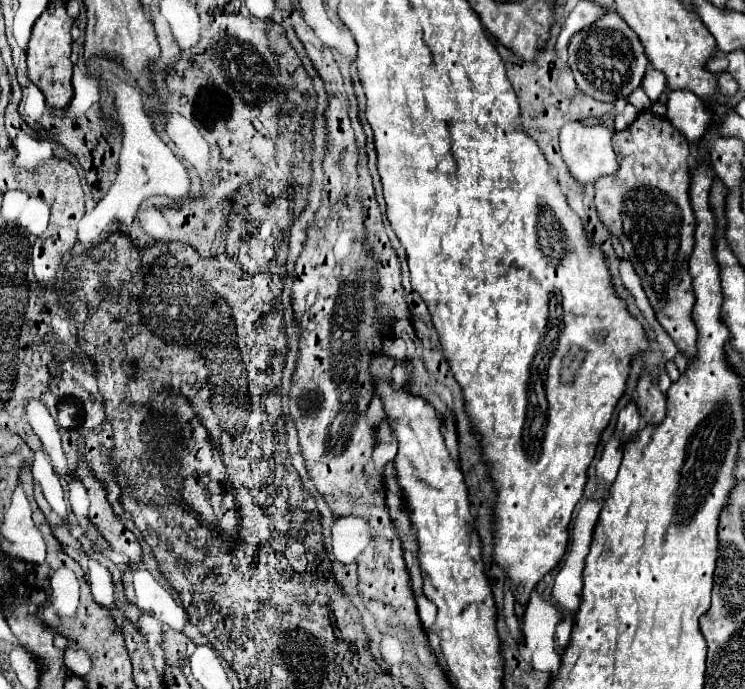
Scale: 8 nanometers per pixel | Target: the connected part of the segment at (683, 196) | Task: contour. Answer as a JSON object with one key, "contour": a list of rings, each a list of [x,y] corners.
{"contour":[[[650,110],[640,112],[636,122],[612,136],[612,146],[618,160],[618,170],[596,182],[596,208],[606,228],[622,242],[624,252],[630,256],[636,274],[642,280],[642,288],[656,312],[658,322],[670,334],[676,348],[692,362],[696,358],[698,328],[692,320],[692,308],[696,302],[692,290],[692,276],[688,272],[688,260],[694,250],[696,216],[690,204],[690,148],[688,140],[666,120]]]}

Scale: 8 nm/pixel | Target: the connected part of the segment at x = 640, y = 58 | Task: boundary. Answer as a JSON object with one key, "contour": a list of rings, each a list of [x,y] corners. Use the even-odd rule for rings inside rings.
{"contour":[[[606,12],[592,26],[580,30],[572,38],[568,54],[568,64],[572,68],[578,88],[600,102],[618,98],[626,100],[636,88],[640,88],[648,66],[648,56],[644,52],[642,42],[616,12]]]}

